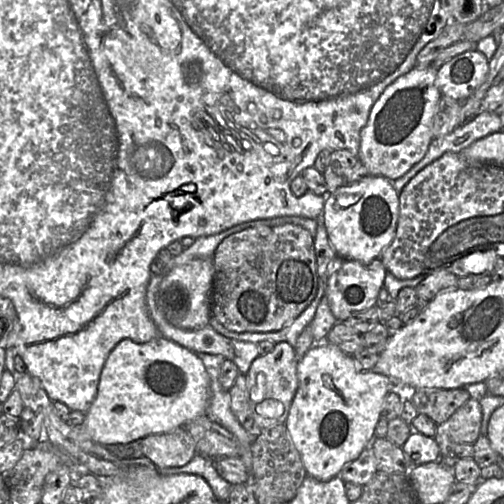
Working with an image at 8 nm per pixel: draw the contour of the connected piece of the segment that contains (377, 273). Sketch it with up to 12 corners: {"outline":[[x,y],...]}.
{"outline":[[337,255],[324,294],[339,322],[377,305],[387,270]]}

